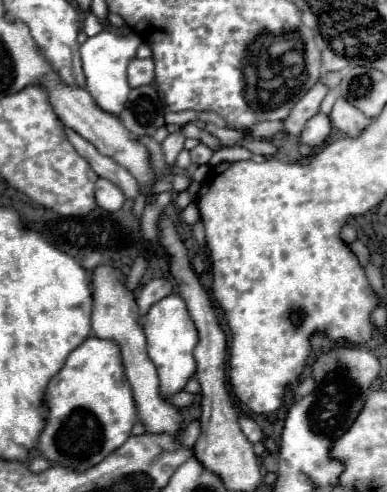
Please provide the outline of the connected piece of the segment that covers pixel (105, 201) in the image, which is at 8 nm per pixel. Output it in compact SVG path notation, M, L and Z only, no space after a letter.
M98 179L96 181L96 203L104 211L118 211L124 205L124 193L110 181Z

